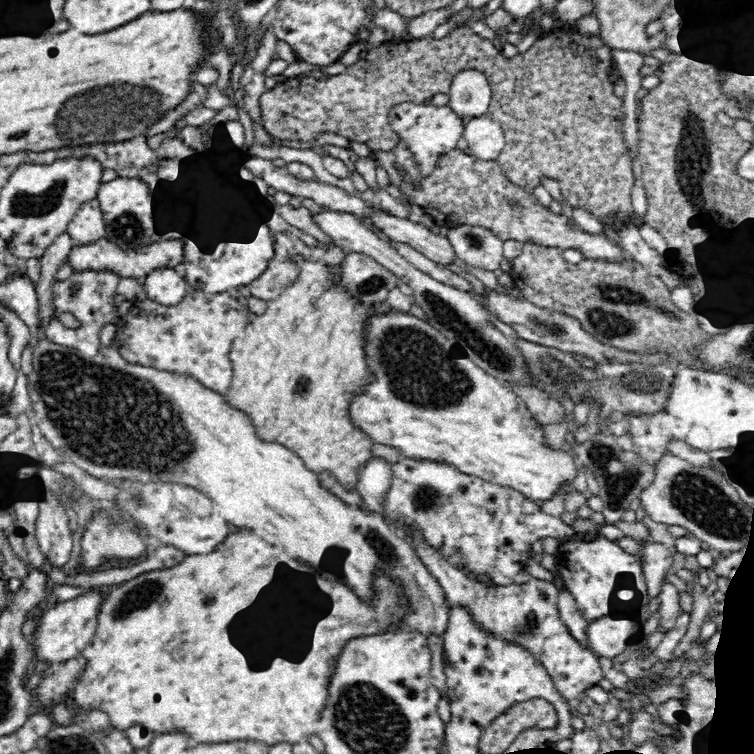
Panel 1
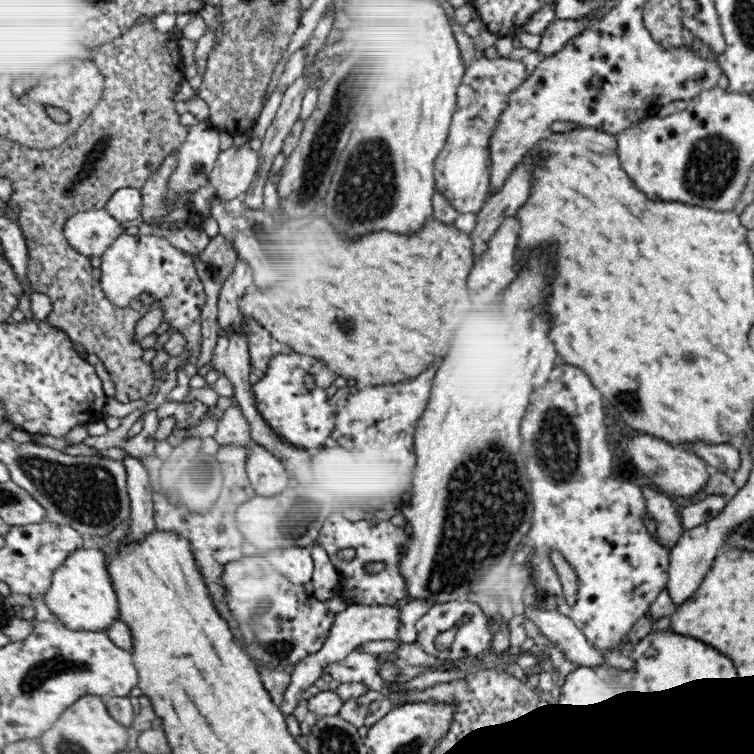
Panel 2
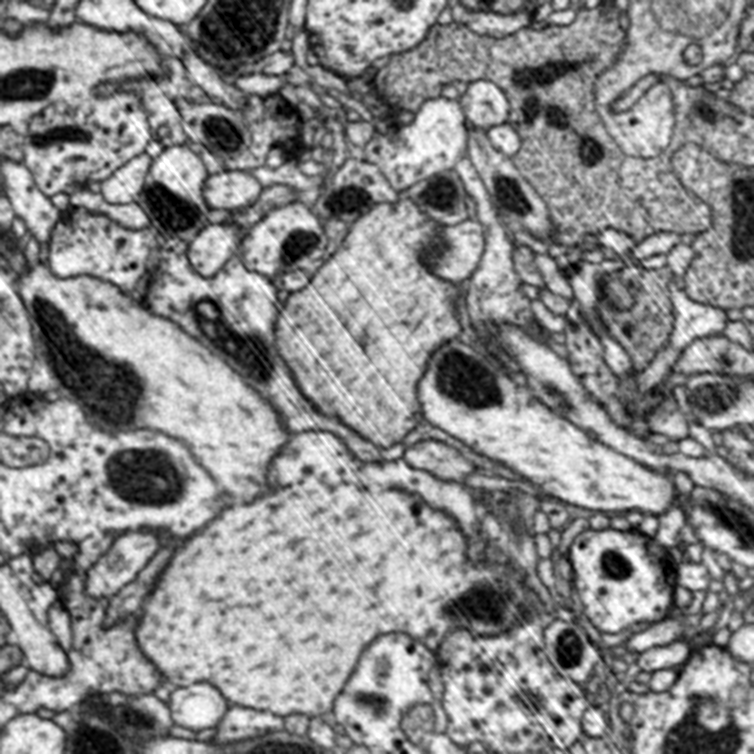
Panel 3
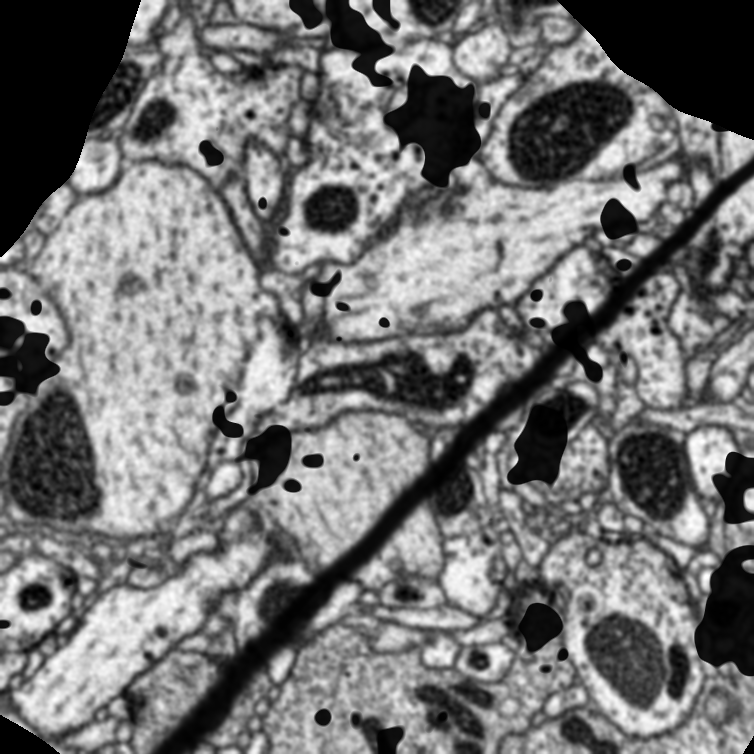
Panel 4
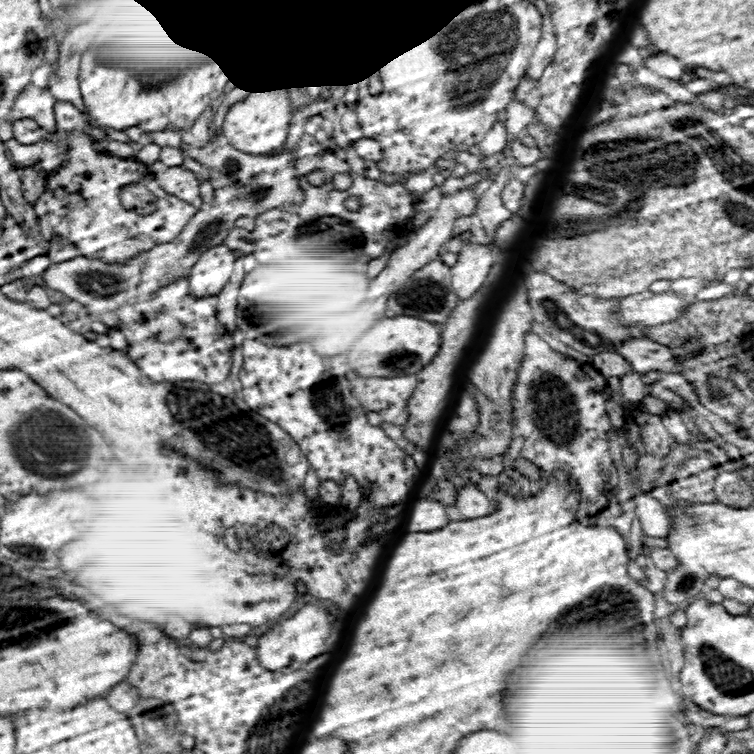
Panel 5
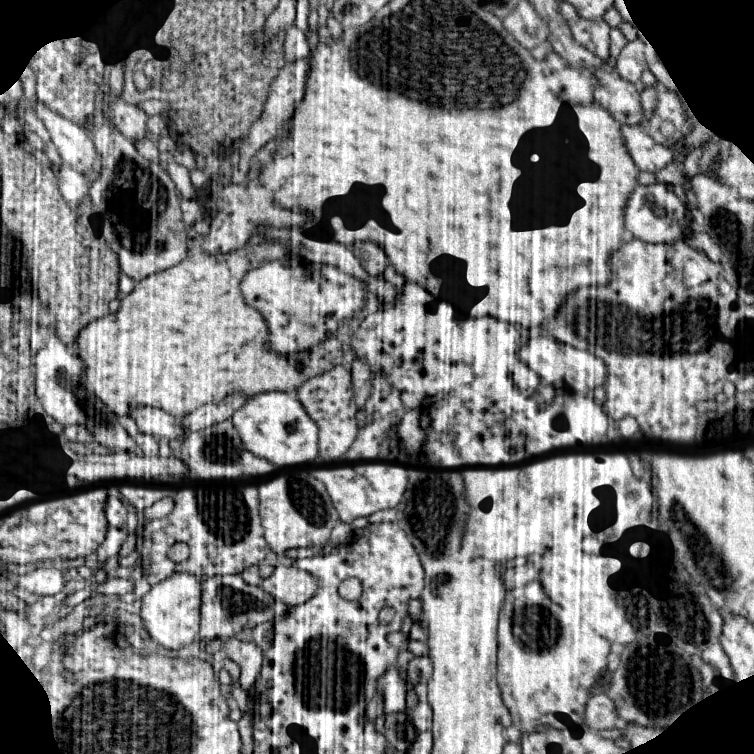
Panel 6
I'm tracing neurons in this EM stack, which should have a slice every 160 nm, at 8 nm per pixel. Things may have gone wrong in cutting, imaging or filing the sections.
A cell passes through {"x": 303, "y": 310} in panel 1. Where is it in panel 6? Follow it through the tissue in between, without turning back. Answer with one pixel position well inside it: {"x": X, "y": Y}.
{"x": 187, "y": 335}

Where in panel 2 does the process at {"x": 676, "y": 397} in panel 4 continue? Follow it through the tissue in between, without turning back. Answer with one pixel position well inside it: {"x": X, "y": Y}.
{"x": 280, "y": 622}

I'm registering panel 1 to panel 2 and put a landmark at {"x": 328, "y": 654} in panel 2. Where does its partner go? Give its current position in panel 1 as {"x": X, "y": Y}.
{"x": 2, "y": 225}

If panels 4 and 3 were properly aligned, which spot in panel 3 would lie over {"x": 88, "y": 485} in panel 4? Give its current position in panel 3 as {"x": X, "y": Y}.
{"x": 502, "y": 562}

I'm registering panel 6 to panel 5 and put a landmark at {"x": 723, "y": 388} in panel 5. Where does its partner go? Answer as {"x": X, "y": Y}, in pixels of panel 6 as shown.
{"x": 145, "y": 83}

